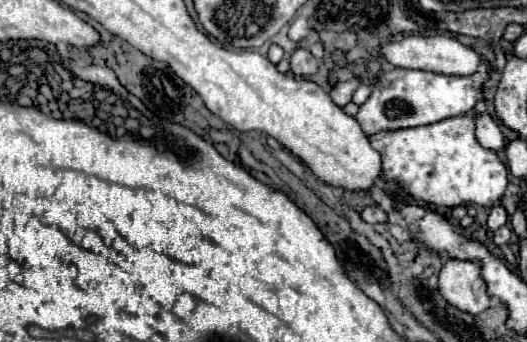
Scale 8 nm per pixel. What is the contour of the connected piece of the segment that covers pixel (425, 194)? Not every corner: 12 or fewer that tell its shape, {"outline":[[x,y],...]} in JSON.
{"outline":[[470,114],[380,132],[384,178],[432,210],[508,184]]}

